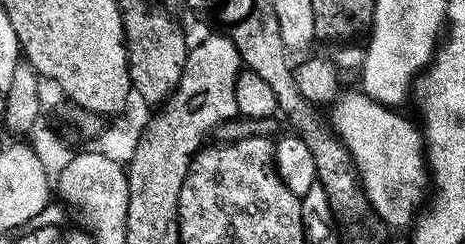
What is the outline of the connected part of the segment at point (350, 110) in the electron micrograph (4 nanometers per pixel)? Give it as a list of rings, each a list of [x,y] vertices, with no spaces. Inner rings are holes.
[[[363,92],[356,93],[342,93],[332,103],[331,127],[350,150],[359,182],[386,226],[412,227],[426,201],[425,189],[431,186],[422,131],[416,121],[408,122],[396,109],[382,106]]]

